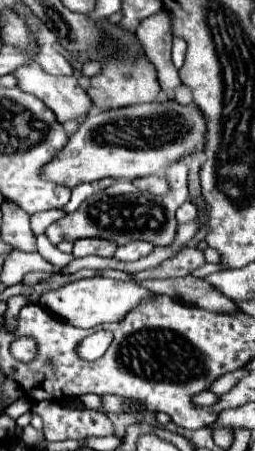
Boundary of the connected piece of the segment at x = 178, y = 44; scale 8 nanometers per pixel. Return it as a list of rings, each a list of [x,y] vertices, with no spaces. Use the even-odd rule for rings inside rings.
[[[176,37],[176,39],[174,39],[174,47],[172,47],[172,61],[174,61],[176,69],[182,67],[184,55],[186,55],[186,41],[180,39],[180,37]]]

